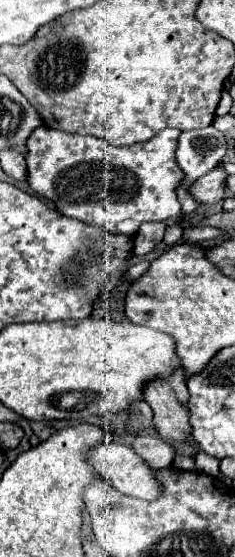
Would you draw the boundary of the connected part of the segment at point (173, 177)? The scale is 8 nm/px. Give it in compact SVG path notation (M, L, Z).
M41 125L27 141L27 183L39 197L53 201L61 215L133 237L139 233L139 225L175 217L181 211L177 185L181 185L185 173L175 161L177 137L177 129L163 129L145 143L111 147L99 137L73 135Z

